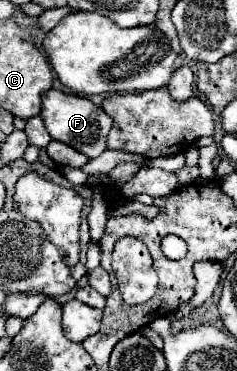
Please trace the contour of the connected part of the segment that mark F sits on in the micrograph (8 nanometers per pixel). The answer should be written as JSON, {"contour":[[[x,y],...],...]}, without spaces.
{"contour":[[[49,89],[43,93],[41,97],[43,107],[41,107],[41,119],[45,123],[45,129],[49,131],[53,141],[61,141],[65,145],[71,145],[73,149],[85,153],[87,157],[99,157],[107,145],[107,133],[113,125],[111,117],[97,105],[93,105],[87,97],[79,97],[79,95],[67,95],[63,91],[57,89]]]}

